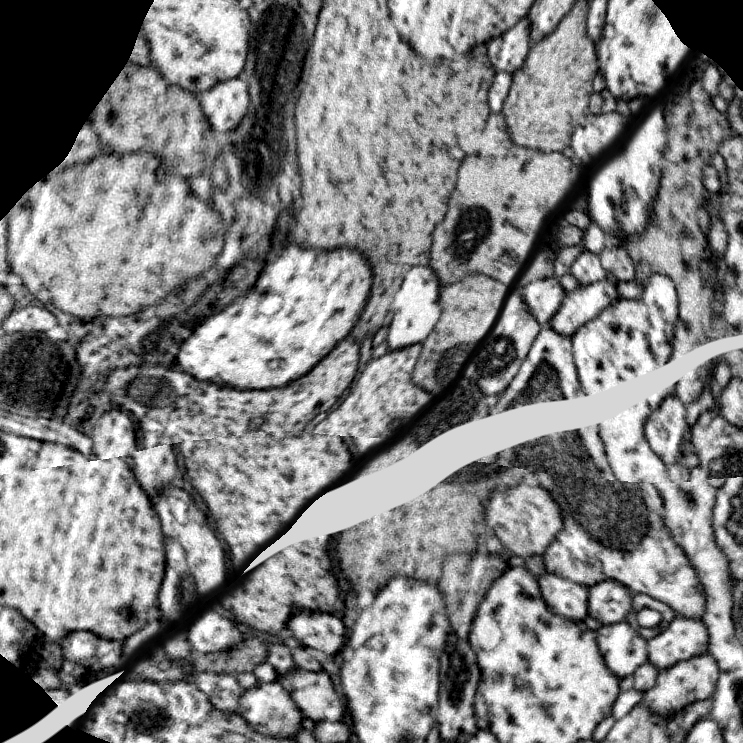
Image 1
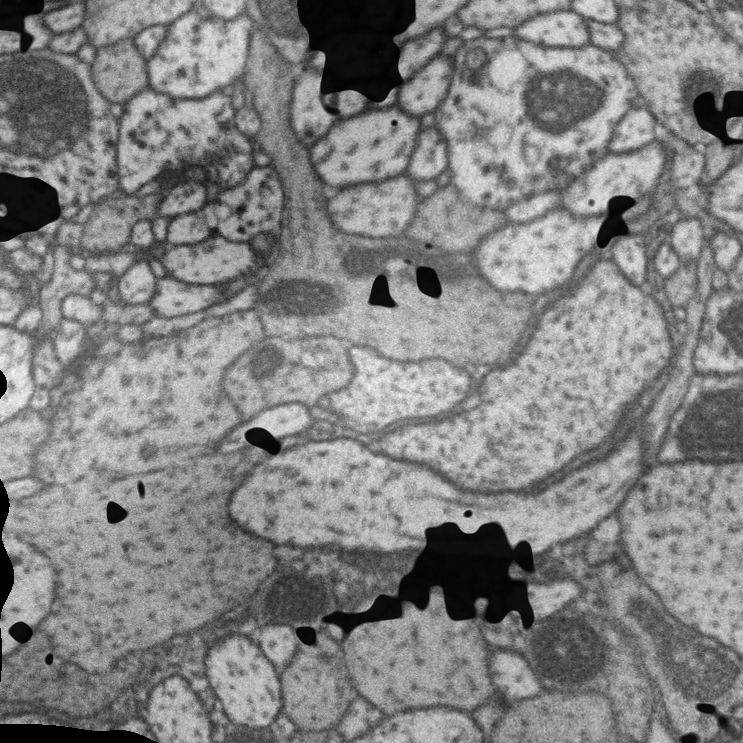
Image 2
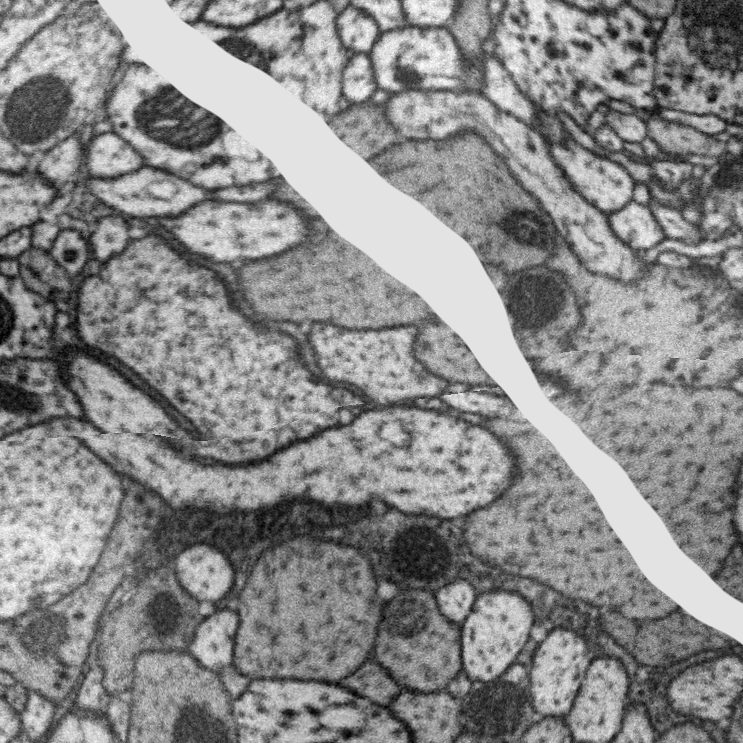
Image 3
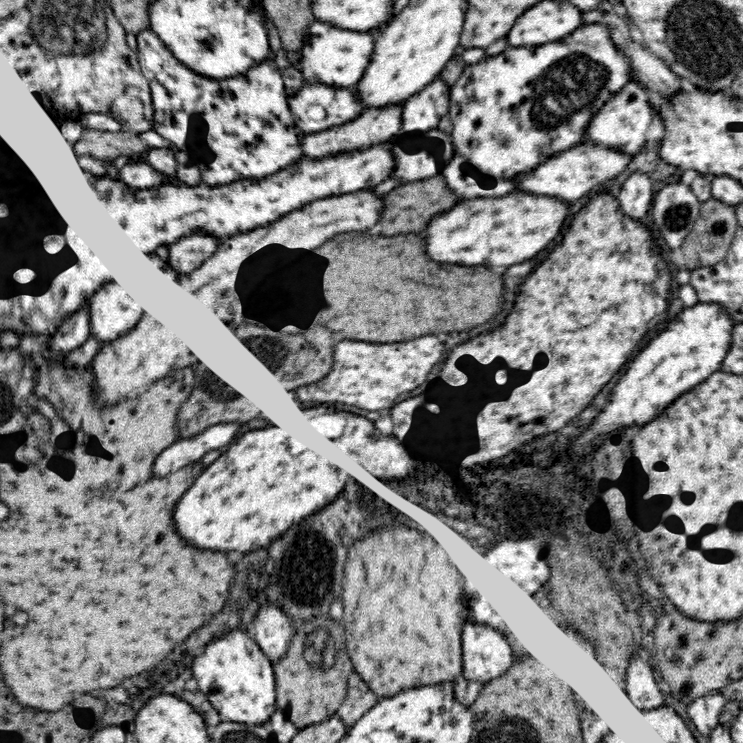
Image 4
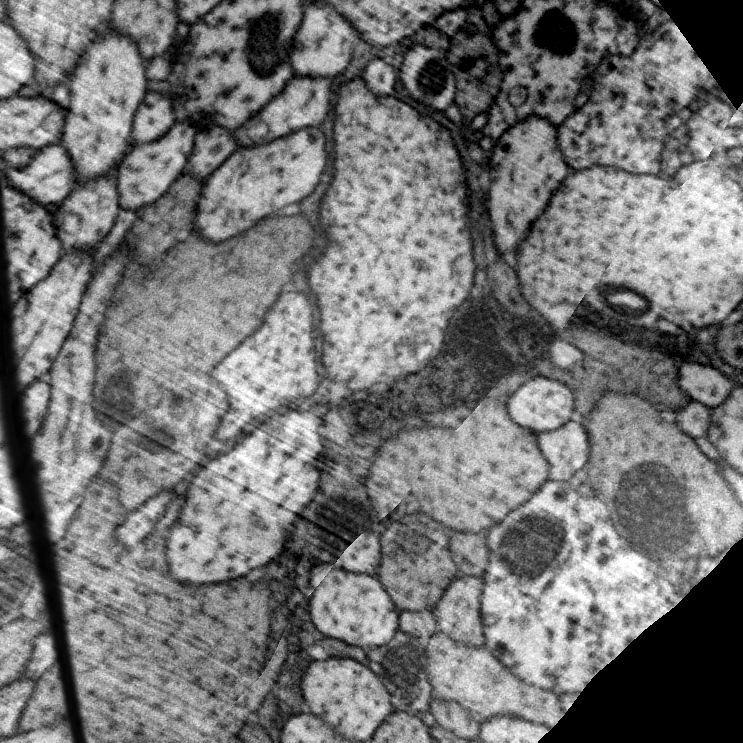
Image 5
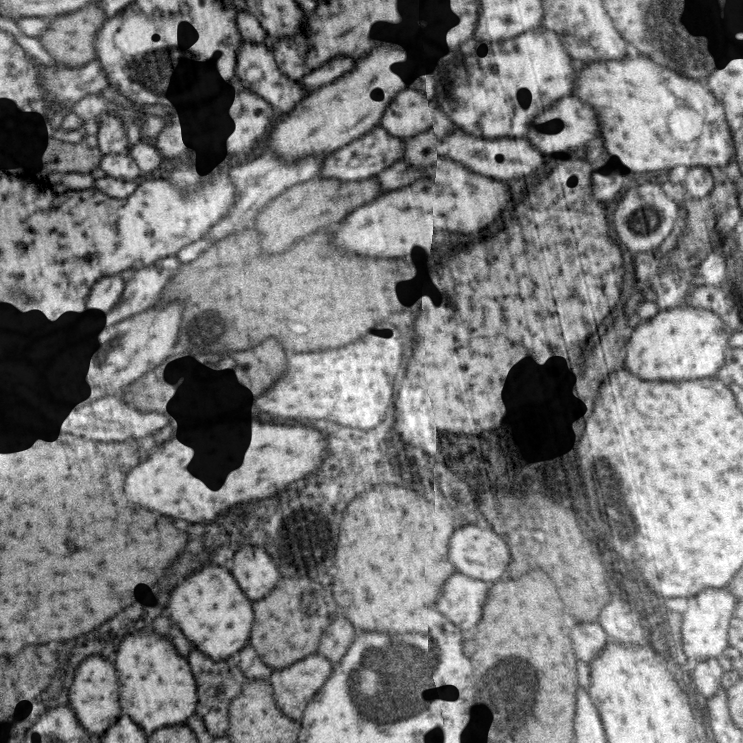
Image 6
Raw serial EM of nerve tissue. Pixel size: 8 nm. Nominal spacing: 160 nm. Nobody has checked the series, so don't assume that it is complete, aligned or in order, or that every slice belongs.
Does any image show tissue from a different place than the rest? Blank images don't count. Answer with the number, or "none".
none

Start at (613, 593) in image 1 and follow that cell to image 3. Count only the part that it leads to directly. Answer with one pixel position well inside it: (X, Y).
(405, 59)

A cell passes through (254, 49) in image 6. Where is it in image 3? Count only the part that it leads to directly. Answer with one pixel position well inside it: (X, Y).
(436, 6)

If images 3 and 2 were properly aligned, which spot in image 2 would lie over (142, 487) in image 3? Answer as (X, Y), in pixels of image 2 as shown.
(595, 517)

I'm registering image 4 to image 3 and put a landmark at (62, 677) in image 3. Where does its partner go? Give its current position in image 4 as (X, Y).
(675, 698)

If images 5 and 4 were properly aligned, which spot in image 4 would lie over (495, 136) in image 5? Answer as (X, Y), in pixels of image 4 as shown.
(693, 291)

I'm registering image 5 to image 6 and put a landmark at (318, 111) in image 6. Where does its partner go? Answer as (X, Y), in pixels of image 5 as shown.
(74, 175)

